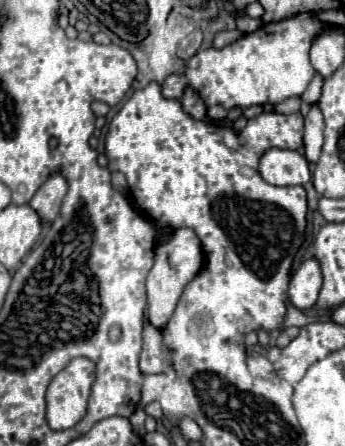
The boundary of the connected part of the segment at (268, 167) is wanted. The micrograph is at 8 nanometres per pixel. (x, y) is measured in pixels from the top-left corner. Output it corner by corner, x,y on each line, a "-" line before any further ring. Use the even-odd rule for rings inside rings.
269,148
259,160
259,174
275,186
297,186
311,180
307,160
295,150

